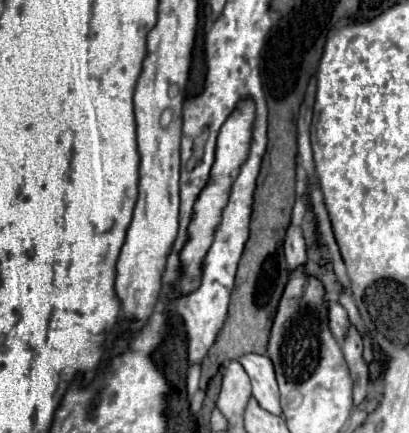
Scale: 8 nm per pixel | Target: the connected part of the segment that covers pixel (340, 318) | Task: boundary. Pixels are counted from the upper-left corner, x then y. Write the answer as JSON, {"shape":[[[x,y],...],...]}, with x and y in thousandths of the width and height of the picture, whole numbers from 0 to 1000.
{"shape":[[[795,693],[795,711],[800,711],[800,739],[804,739],[804,758],[809,758],[814,776],[824,785],[839,785],[839,776],[848,767],[848,748],[853,748],[844,711],[814,693]]]}

